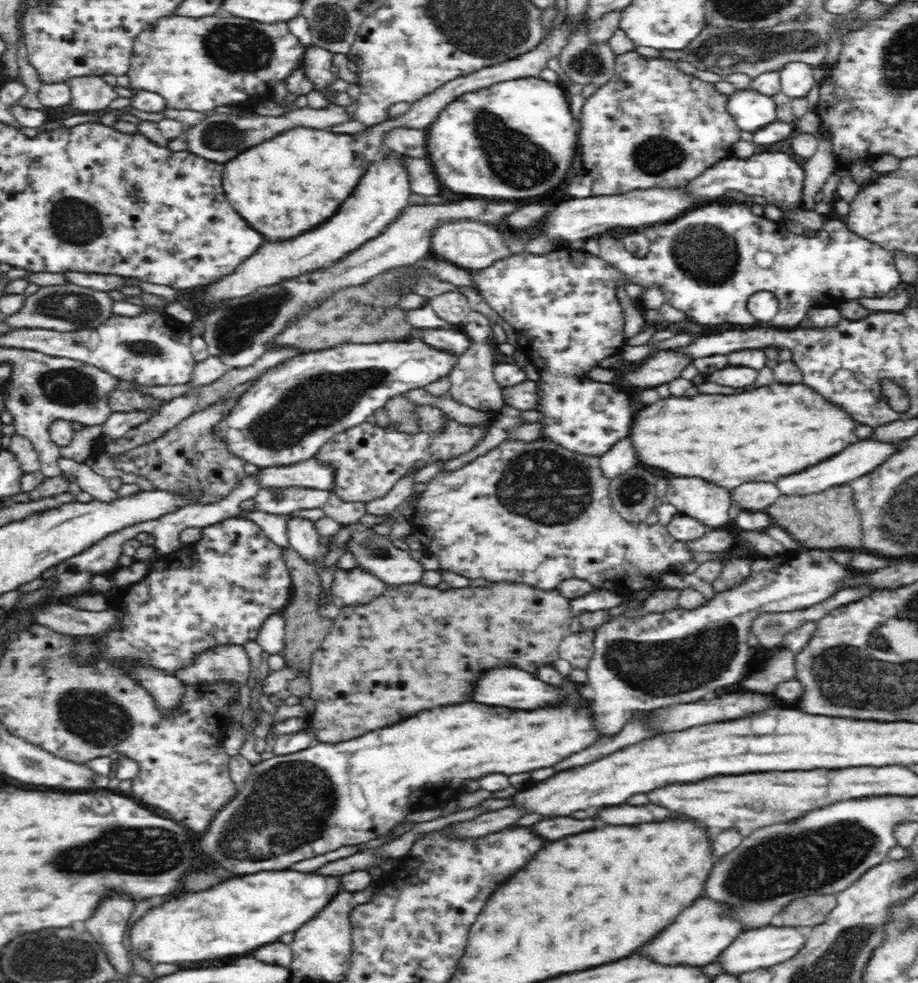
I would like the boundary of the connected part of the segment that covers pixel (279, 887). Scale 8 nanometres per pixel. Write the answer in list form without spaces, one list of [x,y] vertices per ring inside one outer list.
[[[288,870],[230,878],[202,892],[184,894],[172,902],[150,908],[130,926],[126,938],[130,944],[127,945],[138,958],[150,964],[190,966],[192,962],[244,954],[276,942],[286,932],[298,930],[338,890],[342,890],[339,878],[336,882]]]

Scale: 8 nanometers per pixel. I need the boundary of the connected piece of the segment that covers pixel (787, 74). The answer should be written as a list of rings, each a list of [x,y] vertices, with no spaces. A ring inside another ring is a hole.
[[[789,62],[780,70],[781,91],[792,99],[807,98],[814,86],[813,67],[805,62]]]

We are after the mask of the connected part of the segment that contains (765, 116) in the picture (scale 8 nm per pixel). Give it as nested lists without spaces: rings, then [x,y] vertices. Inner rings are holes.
[[[750,88],[727,95],[726,110],[740,131],[750,133],[777,120],[776,104],[772,98]]]

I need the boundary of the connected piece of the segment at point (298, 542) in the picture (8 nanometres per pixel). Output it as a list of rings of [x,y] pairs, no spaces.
[[[300,515],[289,516],[286,523],[290,548],[296,551],[302,558],[312,560],[318,557],[322,541],[321,534],[317,531],[314,521]]]

